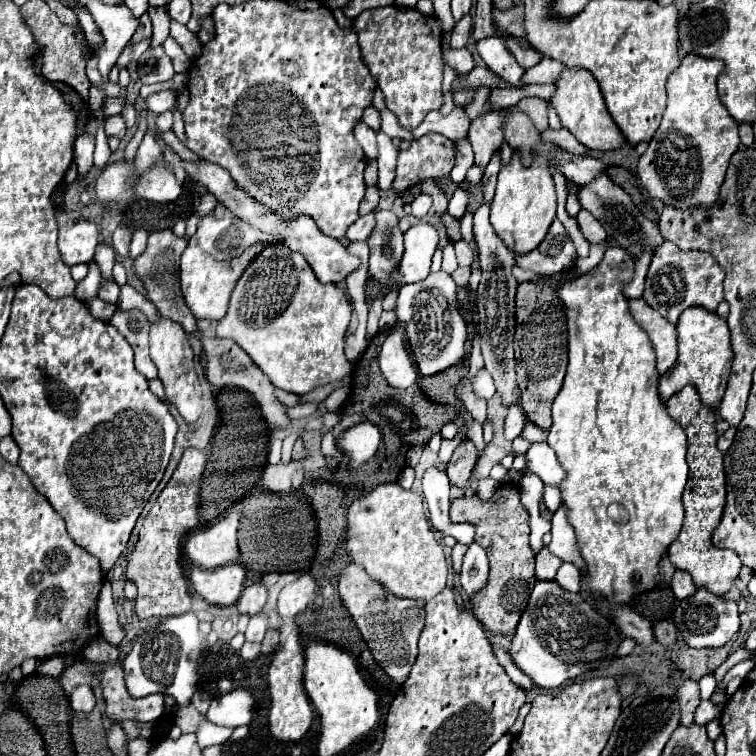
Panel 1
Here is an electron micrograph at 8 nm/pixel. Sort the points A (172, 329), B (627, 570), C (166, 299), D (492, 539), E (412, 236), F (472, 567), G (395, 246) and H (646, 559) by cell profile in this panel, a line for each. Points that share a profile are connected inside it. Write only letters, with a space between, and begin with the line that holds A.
A
B H
C
D
E
F
G

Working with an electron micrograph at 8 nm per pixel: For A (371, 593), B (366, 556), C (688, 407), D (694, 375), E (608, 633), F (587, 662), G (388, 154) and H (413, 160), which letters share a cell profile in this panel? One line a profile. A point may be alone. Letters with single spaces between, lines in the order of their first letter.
A
B
C
D
E F
G
H

